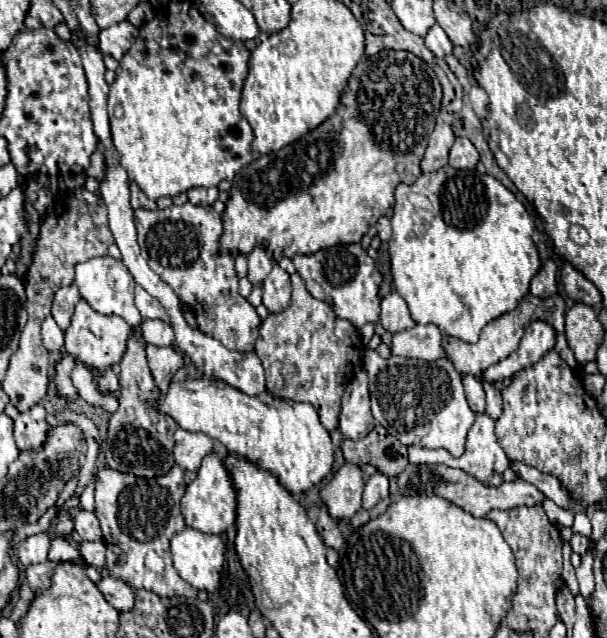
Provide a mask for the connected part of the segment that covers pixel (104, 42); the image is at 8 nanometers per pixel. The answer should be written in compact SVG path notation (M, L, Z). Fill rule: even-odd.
M129 21L99 31L99 51L103 55L111 55L117 61L131 49L133 41L135 41L135 27Z

